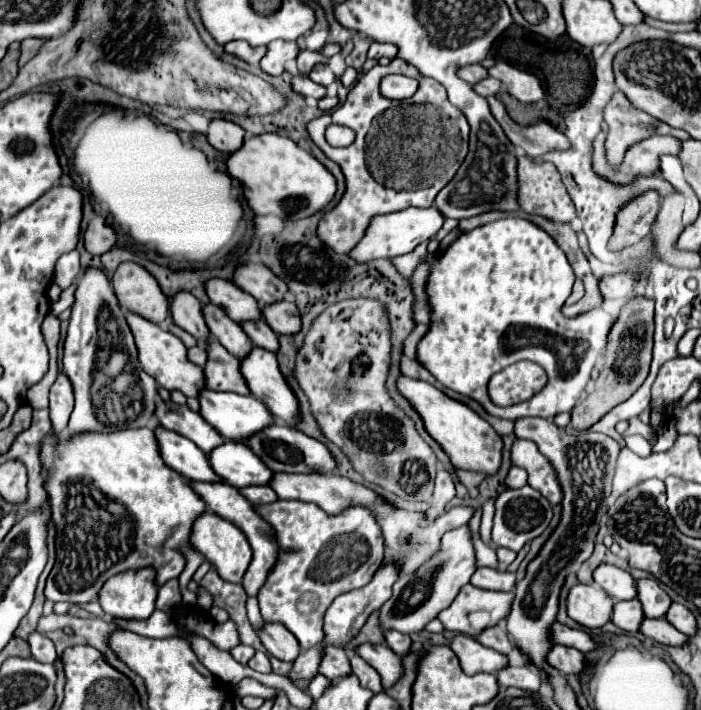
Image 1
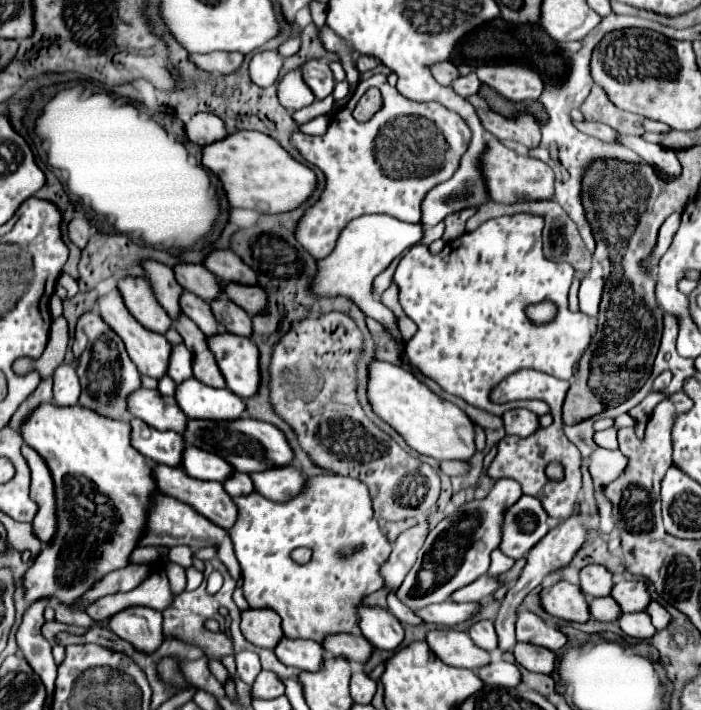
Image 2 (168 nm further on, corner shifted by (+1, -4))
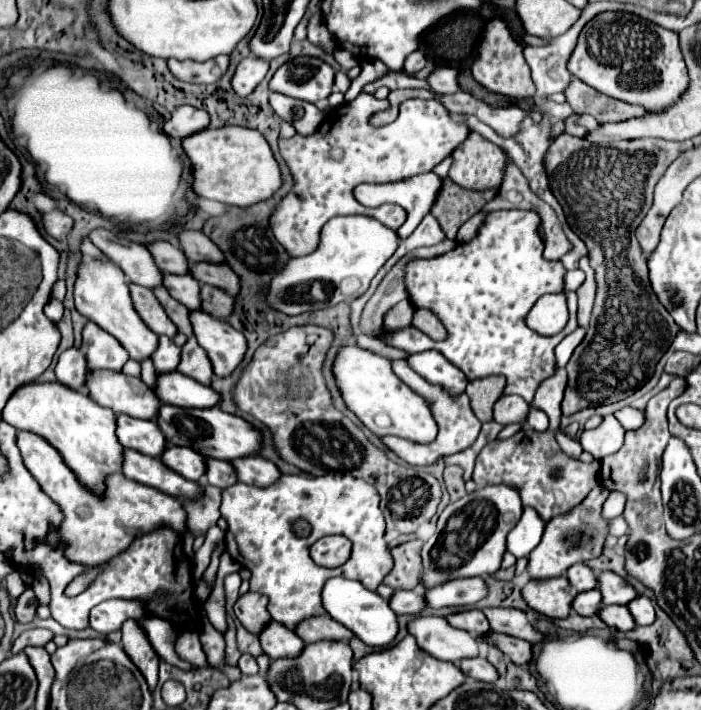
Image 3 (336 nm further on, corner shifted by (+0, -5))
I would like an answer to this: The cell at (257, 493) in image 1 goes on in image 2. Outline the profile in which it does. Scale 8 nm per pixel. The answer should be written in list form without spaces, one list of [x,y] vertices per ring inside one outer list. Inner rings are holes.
[[[234,475],[234,479],[230,479],[230,483],[224,483],[224,489],[226,493],[230,493],[232,497],[240,497],[240,495],[250,495],[254,493],[254,485],[252,485],[252,479],[250,475]]]

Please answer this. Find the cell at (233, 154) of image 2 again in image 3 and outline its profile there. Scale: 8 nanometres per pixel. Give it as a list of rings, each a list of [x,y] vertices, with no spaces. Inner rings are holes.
[[[243,126],[203,128],[181,140],[193,170],[193,192],[231,206],[251,206],[271,198],[281,186],[279,166],[261,132]]]

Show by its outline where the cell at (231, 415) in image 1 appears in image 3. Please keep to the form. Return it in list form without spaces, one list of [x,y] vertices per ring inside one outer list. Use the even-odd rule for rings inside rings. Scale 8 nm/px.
[[[177,370],[157,374],[153,392],[161,402],[179,408],[211,408],[219,404],[219,394],[215,390],[191,380],[189,376],[183,376]]]

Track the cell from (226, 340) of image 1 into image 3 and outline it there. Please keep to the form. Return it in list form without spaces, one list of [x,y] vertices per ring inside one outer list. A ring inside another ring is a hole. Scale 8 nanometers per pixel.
[[[163,274],[167,292],[187,308],[199,308],[199,282],[191,274]]]

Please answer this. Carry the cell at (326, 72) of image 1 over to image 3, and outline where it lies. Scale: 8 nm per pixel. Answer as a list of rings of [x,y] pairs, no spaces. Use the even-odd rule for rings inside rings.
[[[297,56],[275,72],[269,82],[269,90],[315,104],[331,94],[333,80],[335,70],[327,62],[309,56]]]

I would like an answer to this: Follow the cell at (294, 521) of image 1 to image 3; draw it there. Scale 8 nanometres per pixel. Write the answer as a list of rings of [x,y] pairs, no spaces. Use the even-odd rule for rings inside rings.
[[[343,474],[319,478],[281,476],[275,484],[265,488],[237,482],[223,492],[221,516],[229,524],[225,532],[227,552],[241,566],[251,570],[251,590],[269,598],[267,610],[271,618],[291,630],[305,616],[327,614],[319,600],[323,580],[343,576],[359,580],[365,588],[375,590],[393,568],[393,558],[383,540],[385,520],[379,510],[379,494],[375,486],[361,478]],[[297,518],[305,518],[313,526],[311,536],[297,538],[293,534],[291,524]],[[329,534],[343,534],[353,542],[351,558],[339,568],[317,566],[309,556],[311,544]]]

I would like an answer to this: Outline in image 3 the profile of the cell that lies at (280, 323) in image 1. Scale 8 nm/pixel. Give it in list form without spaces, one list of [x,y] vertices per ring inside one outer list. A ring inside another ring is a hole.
[[[197,262],[197,264],[189,266],[189,272],[201,284],[211,284],[215,288],[223,288],[231,296],[235,296],[235,292],[239,292],[239,278],[235,276],[235,272],[231,272],[231,268],[227,268],[227,264]]]

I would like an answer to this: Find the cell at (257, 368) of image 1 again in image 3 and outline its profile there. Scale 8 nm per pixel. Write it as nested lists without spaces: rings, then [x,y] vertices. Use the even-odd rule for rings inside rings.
[[[191,310],[189,320],[199,346],[207,352],[213,364],[213,372],[217,376],[229,376],[231,370],[235,370],[243,360],[247,350],[245,336],[203,310]]]

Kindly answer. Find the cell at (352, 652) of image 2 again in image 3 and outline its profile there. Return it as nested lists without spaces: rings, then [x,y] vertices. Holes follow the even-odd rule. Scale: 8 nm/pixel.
[[[309,616],[295,626],[295,634],[307,644],[315,642],[315,640],[349,640],[349,638],[353,638],[353,632],[347,630],[337,620],[331,620],[331,616]]]

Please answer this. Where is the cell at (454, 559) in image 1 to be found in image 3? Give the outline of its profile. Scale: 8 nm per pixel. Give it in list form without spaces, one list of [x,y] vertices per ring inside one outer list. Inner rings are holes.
[[[483,486],[451,502],[437,520],[435,534],[423,544],[423,586],[431,588],[443,580],[495,574],[505,554],[505,536],[519,522],[521,496],[507,486]]]

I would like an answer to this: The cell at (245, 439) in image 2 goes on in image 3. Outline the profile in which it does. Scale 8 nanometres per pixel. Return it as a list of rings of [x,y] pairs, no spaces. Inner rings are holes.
[[[163,404],[159,408],[157,418],[153,422],[161,428],[165,442],[175,444],[175,446],[189,446],[197,450],[203,456],[211,458],[221,458],[221,460],[233,460],[241,456],[251,456],[257,454],[261,446],[261,434],[247,424],[243,418],[227,414],[219,408],[179,408],[171,404]]]

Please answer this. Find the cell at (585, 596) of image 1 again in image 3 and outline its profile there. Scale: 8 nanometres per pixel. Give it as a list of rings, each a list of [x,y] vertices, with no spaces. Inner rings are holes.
[[[547,578],[547,580],[529,580],[521,596],[535,612],[547,618],[567,618],[571,612],[571,598],[575,598],[575,590],[567,584],[567,578]]]

